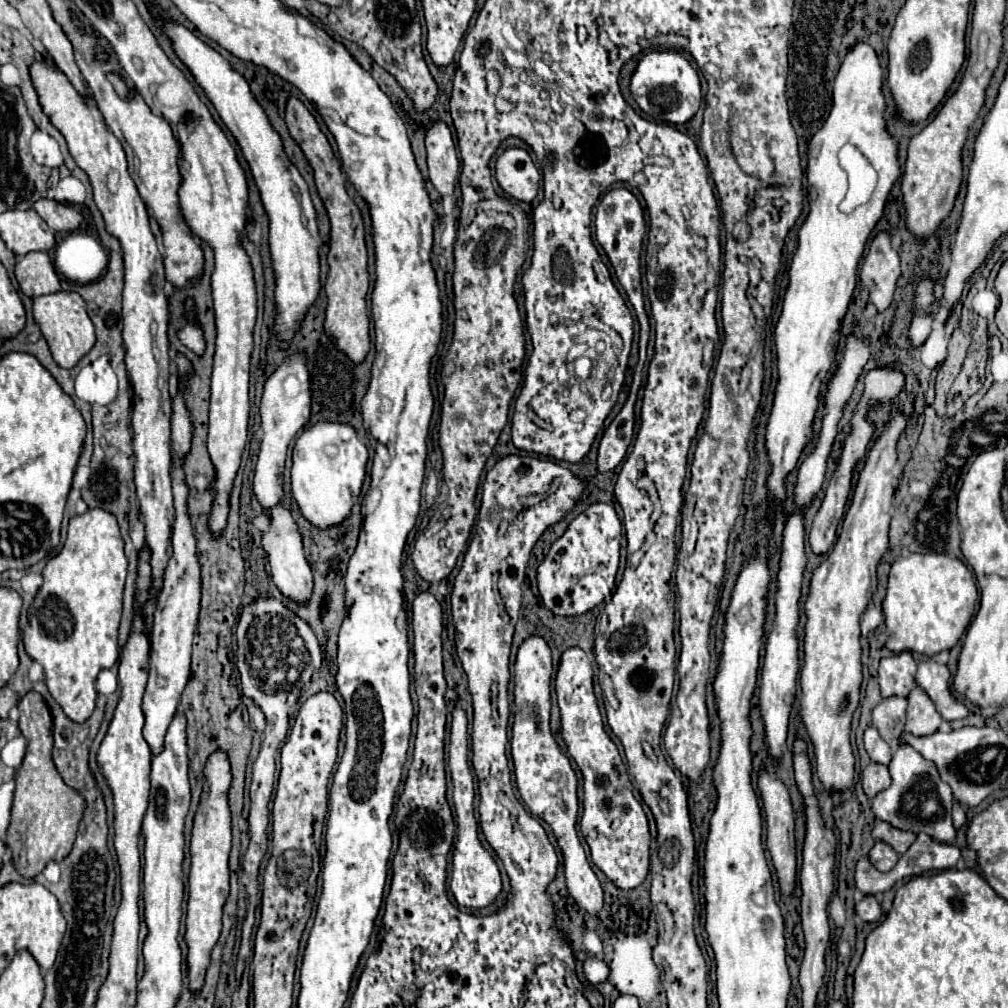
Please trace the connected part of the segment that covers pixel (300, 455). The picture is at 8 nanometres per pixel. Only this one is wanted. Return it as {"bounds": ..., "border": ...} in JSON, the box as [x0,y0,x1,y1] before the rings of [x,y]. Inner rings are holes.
{"bounds":[292,423,368,531],"border":[[[316,423],[296,441],[292,461],[292,495],[304,519],[322,531],[342,525],[362,491],[368,463],[368,449],[356,431],[346,423]]]}

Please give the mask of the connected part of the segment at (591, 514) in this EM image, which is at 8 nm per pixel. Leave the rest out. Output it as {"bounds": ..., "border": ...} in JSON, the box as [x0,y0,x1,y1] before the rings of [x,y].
{"bounds":[538,503,622,615],"border":[[[594,503],[580,513],[568,525],[566,533],[552,543],[548,557],[538,567],[538,589],[544,605],[556,615],[578,615],[596,607],[598,603],[609,602],[618,571],[620,537],[622,523],[614,507]]]}

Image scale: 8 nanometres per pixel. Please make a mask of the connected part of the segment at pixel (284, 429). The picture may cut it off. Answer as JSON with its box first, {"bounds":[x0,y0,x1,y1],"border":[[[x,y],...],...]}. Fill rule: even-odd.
{"bounds":[254,353,310,515],"border":[[[294,353],[288,355],[278,369],[268,377],[260,401],[260,415],[262,415],[262,431],[264,439],[260,443],[258,463],[256,463],[256,475],[254,475],[254,495],[264,507],[264,513],[268,515],[268,509],[274,507],[282,499],[282,471],[284,471],[284,459],[290,441],[294,435],[308,423],[310,419],[310,377],[306,371],[306,353]]]}

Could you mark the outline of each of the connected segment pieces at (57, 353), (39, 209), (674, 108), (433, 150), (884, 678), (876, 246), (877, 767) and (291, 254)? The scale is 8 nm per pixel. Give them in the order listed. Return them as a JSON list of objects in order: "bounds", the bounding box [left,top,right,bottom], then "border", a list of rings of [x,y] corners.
[{"bounds":[34,291,96,369],"border":[[[58,291],[34,299],[34,319],[40,325],[44,339],[48,341],[54,361],[64,369],[72,369],[96,343],[94,325],[84,305],[84,299],[76,291]]]},{"bounds":[34,199,82,231],"border":[[[38,199],[34,203],[34,211],[48,223],[50,229],[54,231],[76,231],[82,223],[80,211],[74,207],[62,205],[52,199]]]},{"bounds":[630,51,700,125],"border":[[[650,51],[646,53],[632,79],[630,91],[640,109],[650,115],[654,121],[664,121],[672,125],[686,123],[700,107],[700,77],[696,69],[676,51]]]},{"bounds":[426,123,460,195],"border":[[[442,123],[432,125],[426,135],[428,177],[438,193],[450,195],[456,183],[456,169],[460,165],[450,129]]]},{"bounds":[878,651,916,697],"border":[[[908,651],[882,659],[878,667],[878,683],[882,697],[908,697],[910,689],[914,687],[914,673],[916,661]]]},{"bounds":[860,233,900,313],"border":[[[878,233],[860,269],[862,287],[868,291],[868,301],[878,313],[886,311],[892,303],[896,279],[900,277],[898,253],[890,247],[888,233]]]},{"bounds":[862,763,890,799],"border":[[[870,763],[864,771],[862,771],[862,787],[864,793],[872,799],[876,793],[884,791],[886,787],[890,787],[890,773],[886,765],[880,763]]]},{"bounds":[164,21,320,347],"border":[[[168,21],[164,29],[174,43],[176,55],[192,71],[194,79],[204,89],[214,109],[222,117],[224,125],[238,141],[242,155],[246,157],[252,177],[256,181],[256,187],[260,191],[260,199],[270,219],[270,253],[276,275],[276,309],[278,309],[276,331],[280,337],[280,347],[286,347],[298,323],[302,321],[306,309],[314,303],[320,291],[320,277],[318,277],[320,235],[308,185],[298,173],[298,169],[288,161],[282,149],[280,135],[270,127],[268,117],[252,97],[246,79],[240,73],[236,73],[218,51],[210,49],[186,27]]]}]

